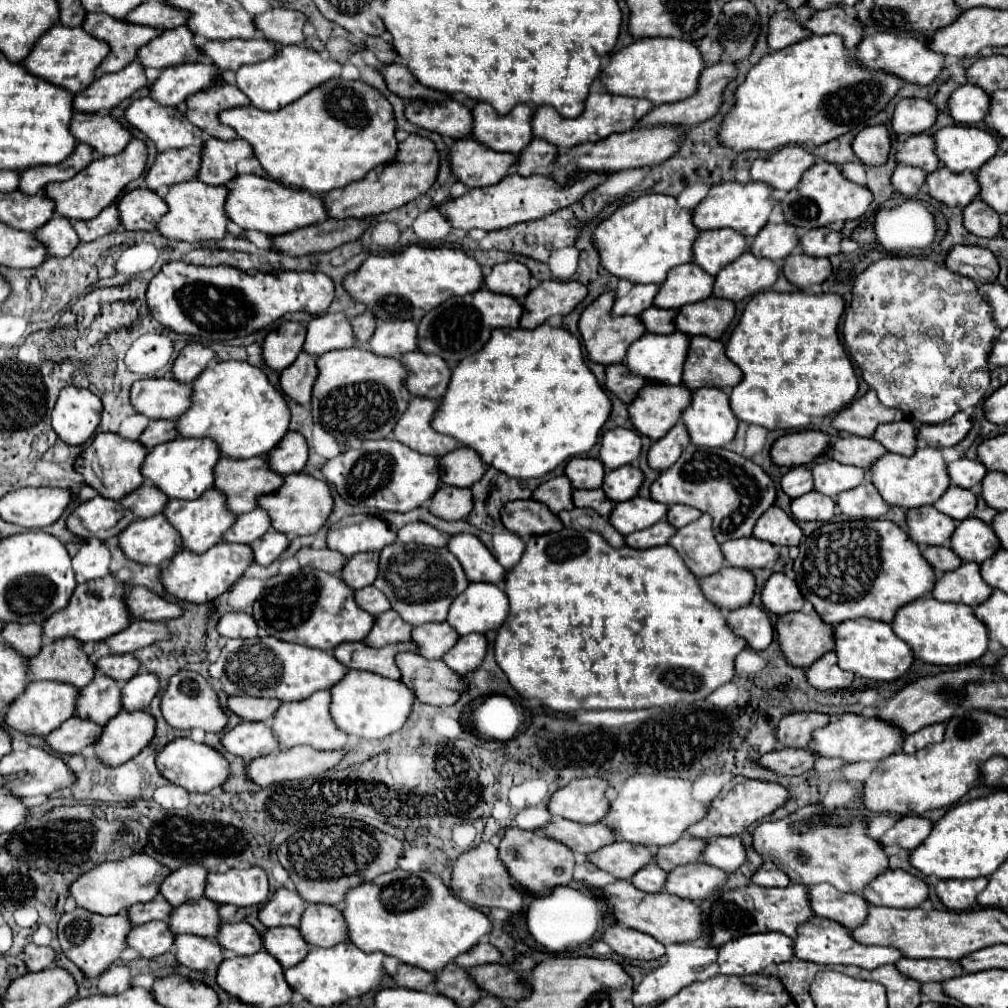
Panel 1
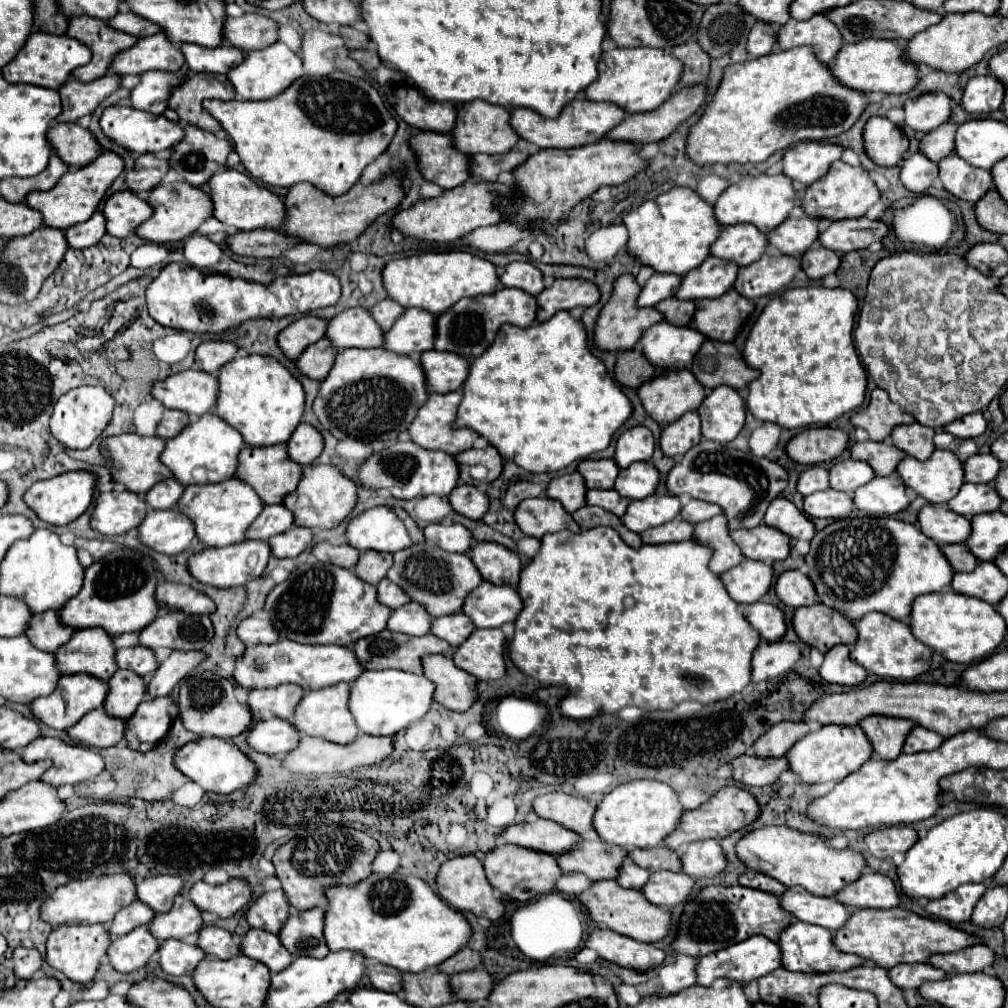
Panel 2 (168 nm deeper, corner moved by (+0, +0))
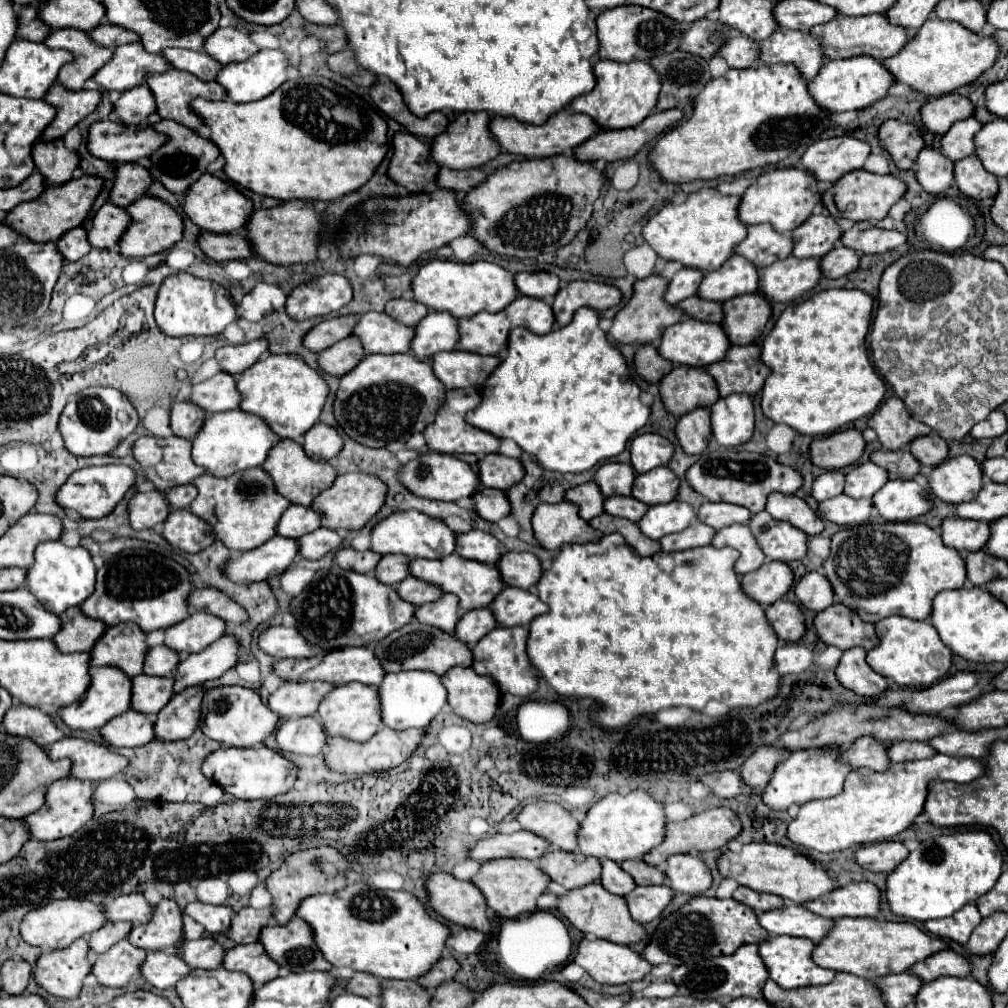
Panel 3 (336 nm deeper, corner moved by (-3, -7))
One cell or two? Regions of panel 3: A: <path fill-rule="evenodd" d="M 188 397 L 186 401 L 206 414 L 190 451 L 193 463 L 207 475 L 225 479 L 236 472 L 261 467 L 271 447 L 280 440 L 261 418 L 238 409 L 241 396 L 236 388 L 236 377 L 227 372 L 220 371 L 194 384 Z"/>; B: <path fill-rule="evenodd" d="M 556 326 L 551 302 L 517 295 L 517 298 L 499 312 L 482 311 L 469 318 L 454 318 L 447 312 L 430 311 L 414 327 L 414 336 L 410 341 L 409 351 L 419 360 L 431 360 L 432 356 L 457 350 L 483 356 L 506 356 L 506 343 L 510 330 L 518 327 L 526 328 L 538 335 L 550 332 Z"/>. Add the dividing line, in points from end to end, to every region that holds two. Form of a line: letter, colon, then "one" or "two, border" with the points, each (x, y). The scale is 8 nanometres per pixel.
A: two, border (237, 409), (218, 411), (206, 415)
B: two, border (458, 319), (457, 339), (453, 345), (454, 349)

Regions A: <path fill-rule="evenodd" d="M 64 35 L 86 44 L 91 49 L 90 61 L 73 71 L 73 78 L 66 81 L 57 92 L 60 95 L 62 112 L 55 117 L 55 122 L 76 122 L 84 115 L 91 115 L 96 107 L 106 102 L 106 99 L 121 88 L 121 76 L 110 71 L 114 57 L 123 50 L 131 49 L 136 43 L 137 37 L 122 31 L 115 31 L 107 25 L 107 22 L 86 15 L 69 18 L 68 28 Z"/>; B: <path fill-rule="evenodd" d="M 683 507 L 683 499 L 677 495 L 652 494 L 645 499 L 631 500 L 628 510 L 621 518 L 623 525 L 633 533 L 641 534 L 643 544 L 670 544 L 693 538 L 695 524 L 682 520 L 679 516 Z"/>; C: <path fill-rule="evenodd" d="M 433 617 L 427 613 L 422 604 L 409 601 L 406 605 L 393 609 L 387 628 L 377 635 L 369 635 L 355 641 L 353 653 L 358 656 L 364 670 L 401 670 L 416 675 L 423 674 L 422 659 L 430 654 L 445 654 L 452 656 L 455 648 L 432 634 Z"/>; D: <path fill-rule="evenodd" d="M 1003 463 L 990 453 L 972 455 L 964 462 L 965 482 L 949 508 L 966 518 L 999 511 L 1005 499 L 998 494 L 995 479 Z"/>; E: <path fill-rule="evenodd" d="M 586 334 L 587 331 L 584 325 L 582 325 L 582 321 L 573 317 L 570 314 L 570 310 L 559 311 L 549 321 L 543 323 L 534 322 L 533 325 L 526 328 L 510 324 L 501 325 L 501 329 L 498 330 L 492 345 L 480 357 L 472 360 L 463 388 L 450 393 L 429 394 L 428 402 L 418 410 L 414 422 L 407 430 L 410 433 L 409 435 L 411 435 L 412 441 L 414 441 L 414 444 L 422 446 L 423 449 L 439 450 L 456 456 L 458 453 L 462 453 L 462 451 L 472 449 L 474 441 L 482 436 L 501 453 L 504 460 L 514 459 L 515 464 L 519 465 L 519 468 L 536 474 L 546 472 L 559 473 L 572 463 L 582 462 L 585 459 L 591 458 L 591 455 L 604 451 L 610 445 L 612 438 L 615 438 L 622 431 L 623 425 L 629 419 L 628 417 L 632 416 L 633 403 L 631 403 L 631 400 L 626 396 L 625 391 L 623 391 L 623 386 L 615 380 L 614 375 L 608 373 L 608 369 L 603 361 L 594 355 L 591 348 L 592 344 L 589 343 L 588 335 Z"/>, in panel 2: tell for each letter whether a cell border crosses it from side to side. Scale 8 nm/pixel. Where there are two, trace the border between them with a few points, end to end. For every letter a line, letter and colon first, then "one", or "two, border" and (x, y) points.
A: two, border (109, 70), (87, 82), (72, 78)
B: two, border (678, 516), (662, 524), (646, 528), (640, 533)
C: two, border (386, 628), (411, 635), (422, 635), (430, 632)
D: two, border (965, 482), (979, 482), (993, 483)
E: two, border (463, 388), (462, 397), (453, 423), (456, 426), (462, 425), (472, 428), (481, 435)

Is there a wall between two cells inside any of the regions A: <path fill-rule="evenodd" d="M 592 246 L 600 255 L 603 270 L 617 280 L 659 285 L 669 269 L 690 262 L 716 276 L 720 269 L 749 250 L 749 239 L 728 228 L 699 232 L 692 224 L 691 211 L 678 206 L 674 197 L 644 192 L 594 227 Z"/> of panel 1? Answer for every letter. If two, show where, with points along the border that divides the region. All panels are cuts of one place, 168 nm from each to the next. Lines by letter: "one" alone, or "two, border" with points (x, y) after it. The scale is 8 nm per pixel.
A: two, border (699, 232), (692, 244), (691, 261)

